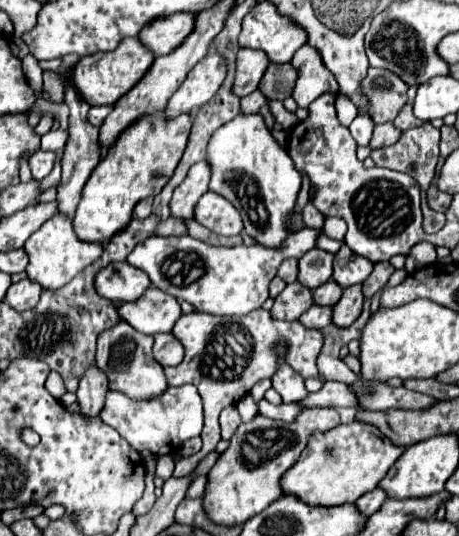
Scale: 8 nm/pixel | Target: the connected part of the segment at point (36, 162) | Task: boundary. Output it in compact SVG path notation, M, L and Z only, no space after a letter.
M51 151L33 153L29 159L29 167L31 167L33 177L43 179L53 169L53 161L55 161L55 153L51 153Z

